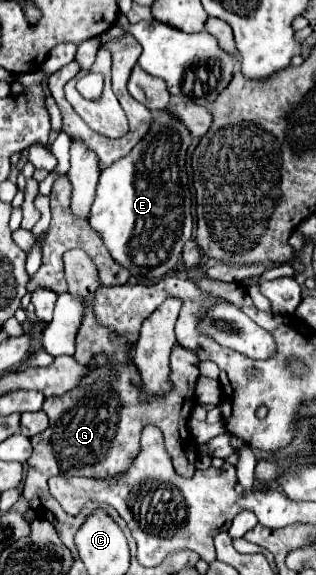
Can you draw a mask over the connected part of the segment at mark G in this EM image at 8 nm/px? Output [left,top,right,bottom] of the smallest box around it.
[23,249,199,555]

